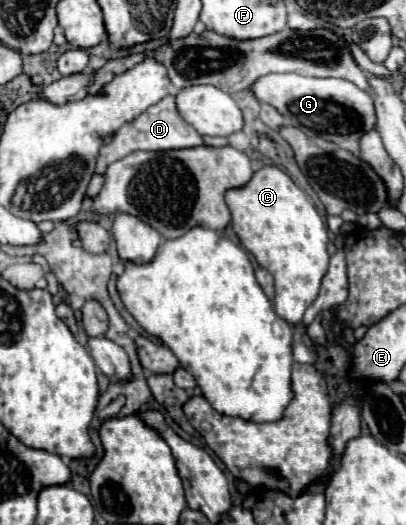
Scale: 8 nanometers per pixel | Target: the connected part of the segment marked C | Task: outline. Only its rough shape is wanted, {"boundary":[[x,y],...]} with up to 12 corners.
{"boundary":[[277,166],[225,202],[291,324],[329,268],[327,226]]}

